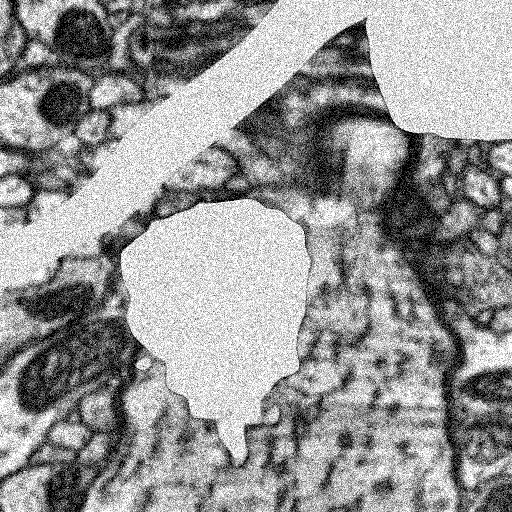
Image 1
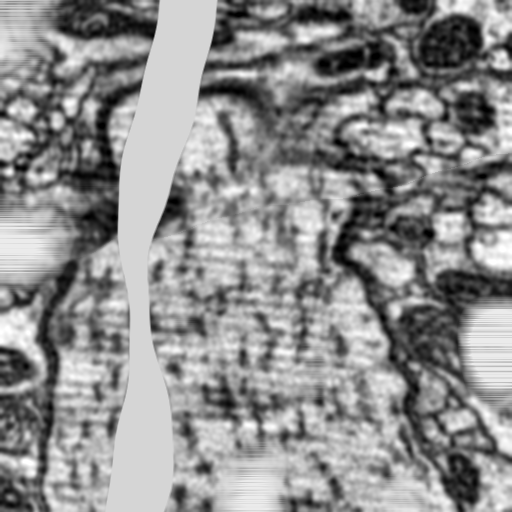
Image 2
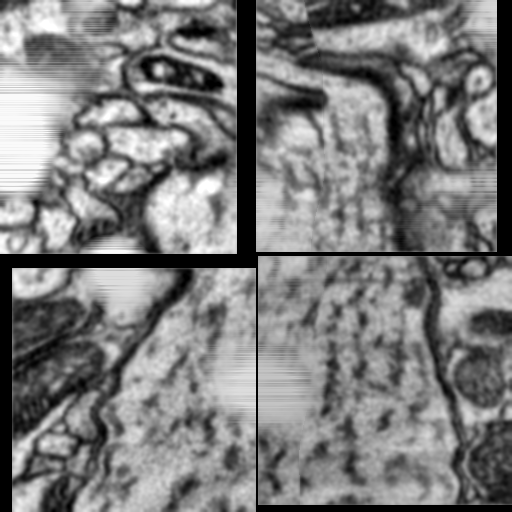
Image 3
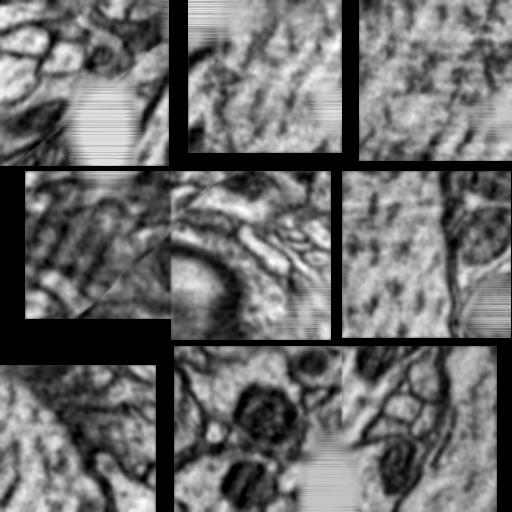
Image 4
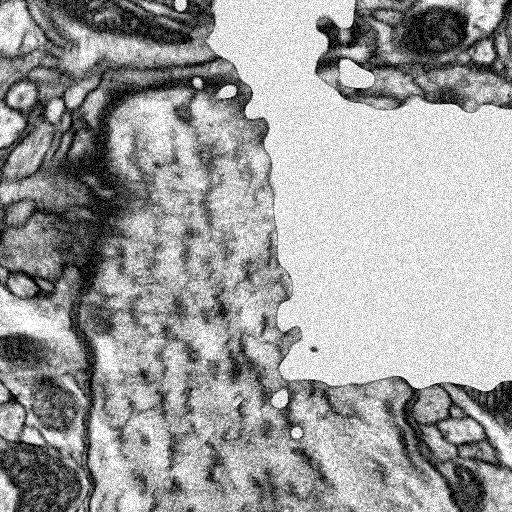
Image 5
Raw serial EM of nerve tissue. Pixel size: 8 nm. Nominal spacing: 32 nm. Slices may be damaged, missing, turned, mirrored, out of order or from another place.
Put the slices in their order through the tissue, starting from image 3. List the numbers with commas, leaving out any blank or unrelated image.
3, 5, 2, 1, 4

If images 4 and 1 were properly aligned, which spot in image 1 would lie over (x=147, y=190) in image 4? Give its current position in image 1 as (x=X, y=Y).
(x=325, y=51)

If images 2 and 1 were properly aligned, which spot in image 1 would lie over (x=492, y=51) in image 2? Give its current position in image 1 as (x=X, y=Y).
(x=41, y=43)

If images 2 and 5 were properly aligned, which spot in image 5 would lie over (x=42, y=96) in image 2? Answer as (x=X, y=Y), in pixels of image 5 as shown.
(x=49, y=82)

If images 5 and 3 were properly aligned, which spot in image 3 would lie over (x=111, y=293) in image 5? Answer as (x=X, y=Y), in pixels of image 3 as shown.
(x=403, y=267)

